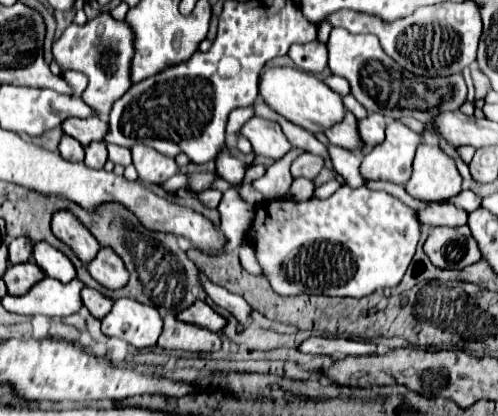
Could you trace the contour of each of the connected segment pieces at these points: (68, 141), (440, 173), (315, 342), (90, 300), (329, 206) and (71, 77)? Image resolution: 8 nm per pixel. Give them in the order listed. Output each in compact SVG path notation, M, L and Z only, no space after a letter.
M62 135L58 151L68 161L84 161L84 147L76 139L72 139L68 135Z
M420 143L412 169L412 179L406 183L406 191L414 199L426 203L442 201L462 189L462 177L454 165L454 159L440 147Z
M310 337L306 339L300 347L302 353L322 353L322 355L332 355L332 357L360 357L360 355L374 355L376 353L376 343L372 341L356 341L356 339L346 339L346 337Z
M84 287L84 291L82 291L82 303L84 303L84 307L88 307L90 313L92 313L94 317L98 317L98 319L102 319L102 317L112 309L112 305L114 305L114 301L112 301L110 297L106 297L106 295L102 295L100 291L90 289L90 287Z
M340 187L328 199L266 199L256 205L256 217L246 233L262 275L278 295L336 295L336 297L364 297L376 289L394 287L406 273L418 239L416 213L396 197L384 191L370 191L366 187Z
M64 73L64 77L66 77L68 85L72 87L72 95L80 97L82 91L84 91L84 87L86 87L86 83L88 83L88 79L84 79L82 73Z

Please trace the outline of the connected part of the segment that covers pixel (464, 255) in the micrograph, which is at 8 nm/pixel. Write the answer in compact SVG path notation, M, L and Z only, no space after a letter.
M468 225L456 229L434 227L434 233L424 243L424 253L440 269L464 269L482 257Z

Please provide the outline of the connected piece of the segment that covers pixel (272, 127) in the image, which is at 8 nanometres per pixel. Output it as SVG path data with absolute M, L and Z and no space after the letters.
M252 117L248 119L238 135L246 137L252 143L252 149L256 155L280 159L290 151L290 143L286 135L282 133L282 127L276 121L268 121L262 117Z

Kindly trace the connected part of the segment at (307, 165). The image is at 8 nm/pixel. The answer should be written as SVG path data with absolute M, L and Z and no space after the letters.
M304 153L304 155L300 155L300 157L296 157L296 159L292 161L290 173L292 173L294 179L300 177L300 175L302 175L302 177L308 177L308 179L314 179L314 177L320 173L322 165L324 165L324 159L322 159L322 157L312 155L312 153Z

